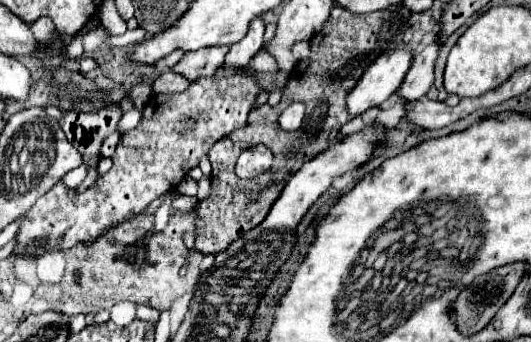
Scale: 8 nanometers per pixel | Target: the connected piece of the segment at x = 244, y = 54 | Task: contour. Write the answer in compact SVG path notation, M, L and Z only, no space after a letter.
M257 17L253 23L251 23L251 29L247 31L247 35L237 41L235 45L231 45L227 57L225 57L225 65L221 67L221 71L229 71L229 69L235 69L235 71L241 71L249 65L249 61L253 59L255 53L261 51L263 47L263 31L265 31L265 23L261 17Z

